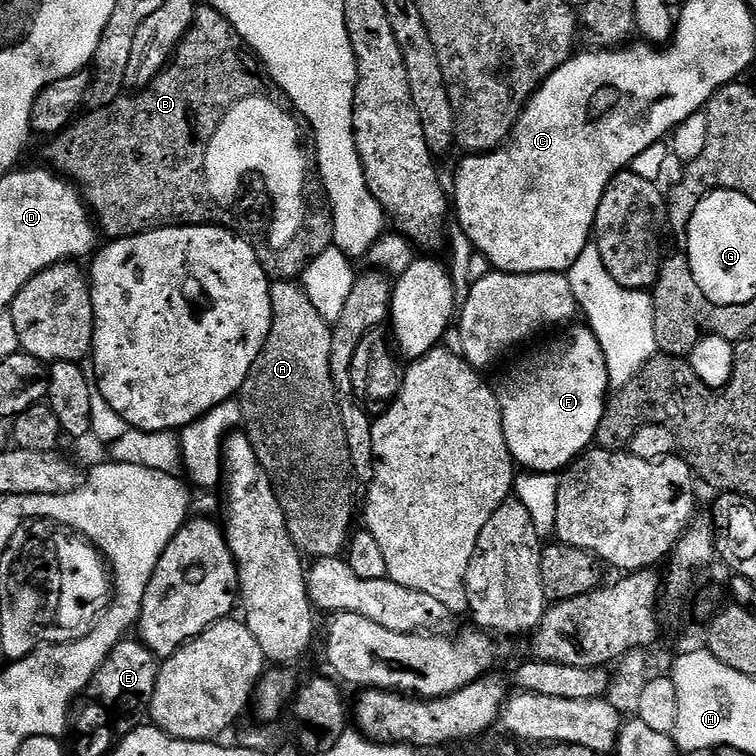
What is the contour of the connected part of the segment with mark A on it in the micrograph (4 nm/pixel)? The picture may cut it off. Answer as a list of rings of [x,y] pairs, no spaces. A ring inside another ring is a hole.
[[[291,280],[275,281],[270,290],[270,306],[272,307],[270,334],[266,338],[264,349],[258,354],[258,358],[246,378],[246,382],[241,386],[238,393],[240,412],[244,415],[244,425],[242,425],[242,428],[253,444],[254,454],[257,455],[258,462],[263,466],[265,474],[269,476],[269,481],[285,515],[286,530],[289,531],[289,536],[293,540],[297,551],[300,552],[302,557],[311,558],[312,560],[338,556],[345,551],[350,539],[348,527],[352,524],[352,484],[354,485],[354,473],[350,450],[346,446],[346,430],[342,430],[342,426],[340,425],[340,415],[338,414],[338,406],[336,405],[336,391],[334,390],[334,382],[330,374],[332,330],[330,325],[318,314],[318,310],[314,310],[314,304],[310,302],[310,298],[304,293],[303,287],[299,283]]]

